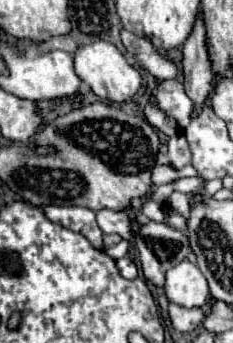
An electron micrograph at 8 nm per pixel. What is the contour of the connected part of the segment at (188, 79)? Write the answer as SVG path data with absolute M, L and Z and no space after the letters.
M200 16L194 24L190 38L184 42L182 52L184 52L184 60L182 60L184 90L196 106L192 116L198 116L204 104L208 102L210 92L214 90L214 74L210 70L208 52L206 52L206 30L204 30L204 22Z

